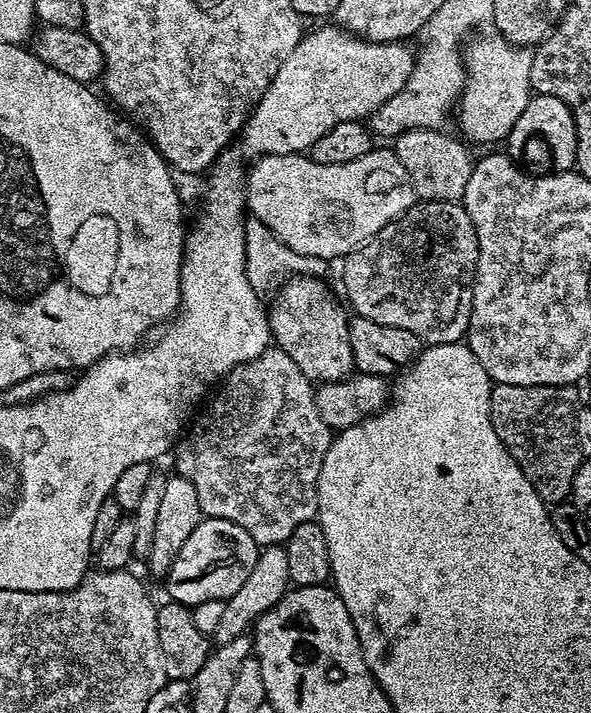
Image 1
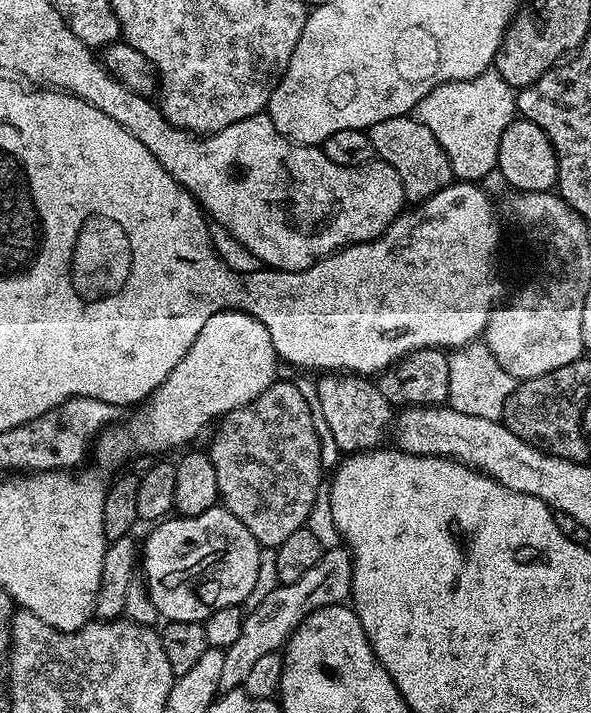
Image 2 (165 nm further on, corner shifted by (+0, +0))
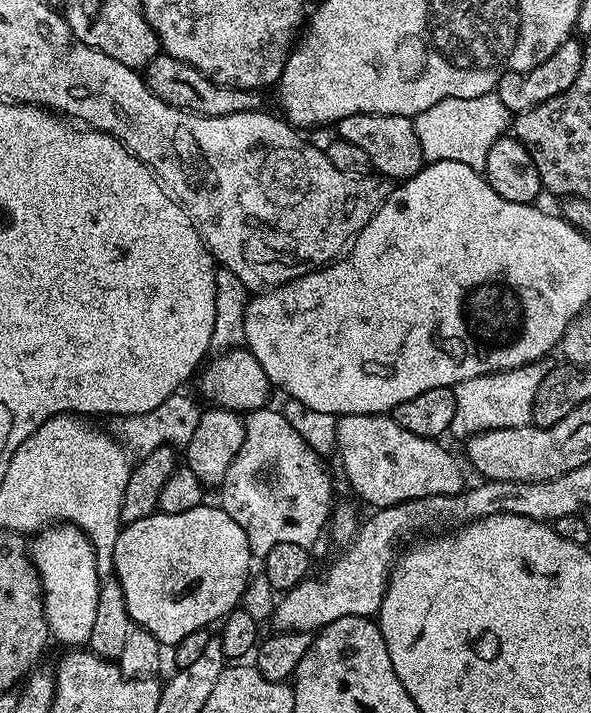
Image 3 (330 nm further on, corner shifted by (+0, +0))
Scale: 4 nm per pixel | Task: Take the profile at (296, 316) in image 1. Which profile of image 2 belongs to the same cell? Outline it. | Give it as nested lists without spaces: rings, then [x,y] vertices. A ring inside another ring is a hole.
[[[324,374],[324,375],[321,375],[317,380],[320,380],[320,381],[318,381],[316,384],[316,400],[314,396],[314,404],[315,404],[315,407],[318,409],[318,416],[319,416],[319,419],[322,421],[323,427],[324,427],[324,424],[326,427],[328,427],[328,432],[330,435],[332,435],[333,442],[336,443],[337,446],[341,448],[342,450],[341,453],[359,454],[362,452],[370,452],[381,447],[381,445],[385,443],[384,435],[386,435],[387,432],[389,435],[390,429],[393,427],[393,424],[394,424],[394,408],[393,408],[393,405],[390,405],[386,402],[386,398],[382,398],[382,394],[380,393],[379,387],[377,387],[377,385],[373,383],[371,379],[356,377],[351,374]]]

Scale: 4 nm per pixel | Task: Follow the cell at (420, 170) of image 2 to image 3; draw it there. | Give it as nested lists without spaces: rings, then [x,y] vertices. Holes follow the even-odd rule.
[[[350,114],[334,126],[339,139],[354,142],[370,158],[373,169],[392,182],[403,182],[418,174],[426,161],[418,142],[416,125],[411,116],[383,116],[382,114]]]

